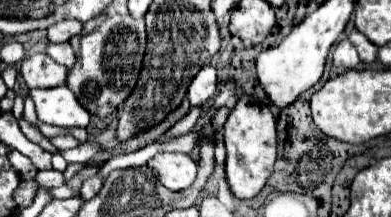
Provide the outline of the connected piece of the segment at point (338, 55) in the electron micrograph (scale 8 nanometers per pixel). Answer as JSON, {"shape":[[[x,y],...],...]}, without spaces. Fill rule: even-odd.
{"shape":[[[342,39],[342,41],[336,45],[336,49],[334,49],[332,63],[334,63],[334,67],[354,69],[354,67],[360,63],[360,57],[358,57],[358,53],[356,53],[356,47],[354,47],[348,39]]]}

